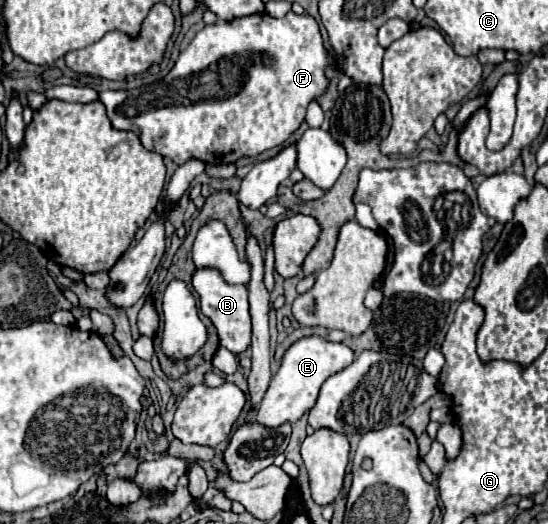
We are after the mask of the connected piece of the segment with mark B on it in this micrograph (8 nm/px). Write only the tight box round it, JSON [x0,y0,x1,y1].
[192,268,250,354]

